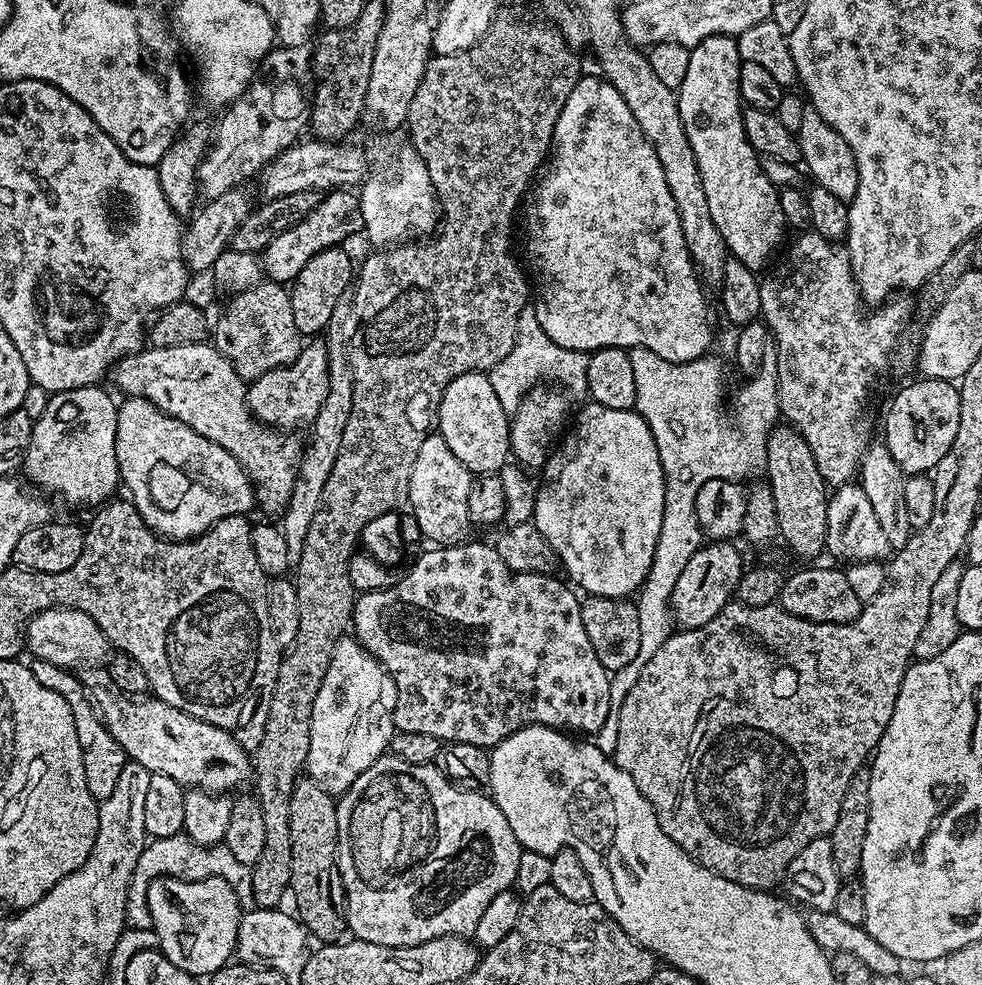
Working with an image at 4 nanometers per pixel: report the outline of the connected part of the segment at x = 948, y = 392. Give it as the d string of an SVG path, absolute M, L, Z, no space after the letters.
M916 378L913 384L908 384L892 400L892 405L888 408L888 413L884 416L884 435L882 441L889 448L895 462L905 474L928 474L936 467L938 462L942 462L942 454L950 450L950 442L954 442L954 434L958 434L958 410L960 409L960 389L951 380L929 380L927 378Z

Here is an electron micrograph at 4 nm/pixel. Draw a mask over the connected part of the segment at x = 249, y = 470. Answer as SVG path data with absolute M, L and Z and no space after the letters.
M201 342L198 344L187 344L186 346L166 346L165 348L145 347L136 353L135 356L124 356L120 359L120 363L114 369L114 377L116 376L116 384L124 391L125 397L143 396L145 400L151 400L156 407L163 410L165 416L173 416L178 418L178 422L182 422L186 426L190 426L190 430L194 430L198 434L202 434L202 438L206 438L210 442L214 442L218 446L222 446L234 459L244 468L244 473L248 475L248 479L252 482L252 487L256 493L256 504L264 512L283 513L291 500L291 492L294 490L295 480L297 478L297 469L300 466L302 453L302 444L295 440L295 435L281 434L277 429L259 421L252 415L252 411L248 409L248 393L246 391L246 381L239 376L234 370L234 366L224 357L221 352L211 343Z

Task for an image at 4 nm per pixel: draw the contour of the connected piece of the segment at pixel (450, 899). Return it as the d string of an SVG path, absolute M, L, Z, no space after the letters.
M393 754L380 757L354 786L350 786L339 797L336 805L338 814L338 846L336 847L336 864L340 868L340 877L344 883L346 901L346 928L355 939L362 942L374 942L378 946L418 946L422 942L430 942L443 936L471 937L478 926L478 918L486 914L486 906L498 898L498 894L509 891L513 887L516 875L520 872L520 856L522 849L518 838L514 838L514 830L510 830L510 822L506 822L506 814L498 810L491 795L483 791L471 792L459 788L448 780L435 763L414 765Z

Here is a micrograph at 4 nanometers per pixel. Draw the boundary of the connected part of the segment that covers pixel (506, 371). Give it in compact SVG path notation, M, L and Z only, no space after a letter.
M524 308L519 316L518 338L515 340L515 348L495 366L489 369L488 381L498 395L498 402L506 410L509 416L515 415L517 407L523 400L523 396L530 389L539 385L539 382L553 384L567 391L575 388L578 384L578 354L565 347L559 347L544 330L542 330L535 309Z

